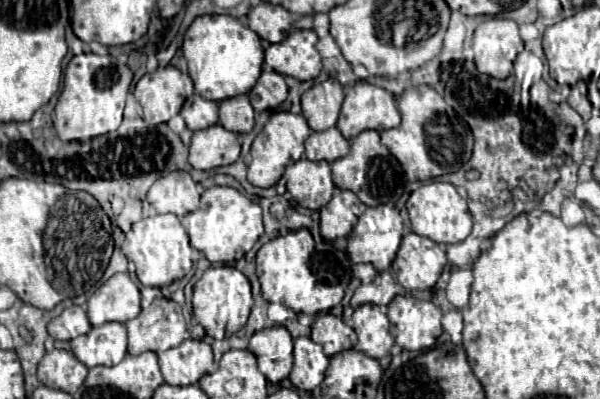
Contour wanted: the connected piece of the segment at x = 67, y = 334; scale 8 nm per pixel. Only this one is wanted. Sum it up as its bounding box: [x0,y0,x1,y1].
[47,305,91,341]

